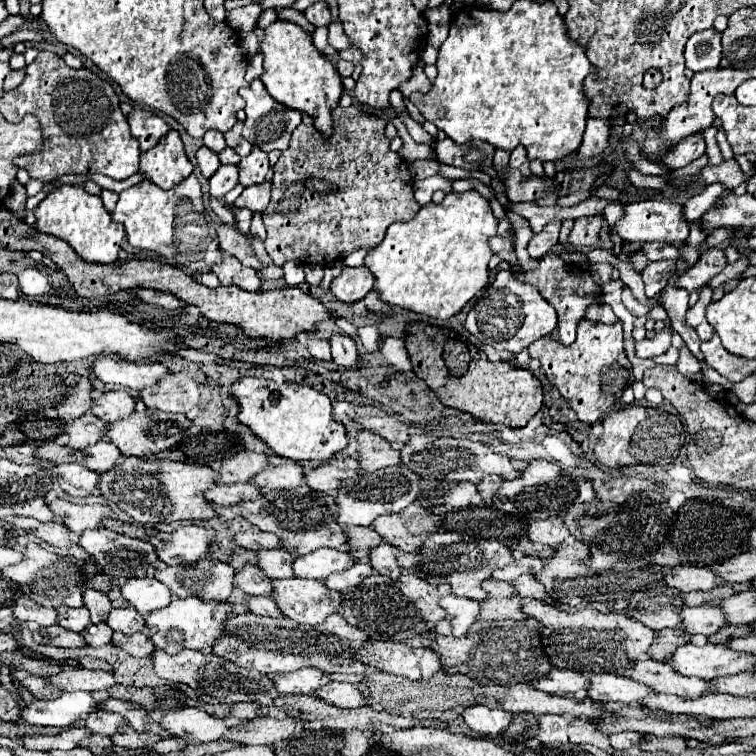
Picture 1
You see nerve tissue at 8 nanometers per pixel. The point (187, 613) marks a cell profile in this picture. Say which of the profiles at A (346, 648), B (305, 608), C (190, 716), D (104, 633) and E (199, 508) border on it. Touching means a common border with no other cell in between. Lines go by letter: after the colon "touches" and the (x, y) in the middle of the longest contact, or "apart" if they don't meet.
A: touches (223, 632)
B: apart
C: apart
D: apart
E: apart

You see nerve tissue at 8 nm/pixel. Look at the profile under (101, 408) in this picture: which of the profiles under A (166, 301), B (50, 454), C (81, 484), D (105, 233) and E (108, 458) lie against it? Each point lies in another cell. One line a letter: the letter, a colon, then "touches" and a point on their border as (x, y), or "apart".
A: apart
B: apart
C: apart
D: apart
E: apart

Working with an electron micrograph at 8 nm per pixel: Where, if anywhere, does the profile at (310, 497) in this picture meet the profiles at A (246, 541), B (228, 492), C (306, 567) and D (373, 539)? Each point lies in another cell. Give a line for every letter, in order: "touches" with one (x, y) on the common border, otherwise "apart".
A: touches (270, 532)
B: touches (252, 500)
C: touches (323, 547)
D: touches (347, 538)

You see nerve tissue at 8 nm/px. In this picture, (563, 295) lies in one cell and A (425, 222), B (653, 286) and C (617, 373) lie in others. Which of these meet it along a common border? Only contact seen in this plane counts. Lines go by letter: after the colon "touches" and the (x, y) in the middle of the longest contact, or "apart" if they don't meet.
A: touches (489, 243)
B: apart
C: touches (575, 335)

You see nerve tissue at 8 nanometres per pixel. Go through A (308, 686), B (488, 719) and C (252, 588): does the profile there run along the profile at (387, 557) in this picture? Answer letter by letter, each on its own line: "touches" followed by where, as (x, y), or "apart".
A: apart
B: apart
C: apart

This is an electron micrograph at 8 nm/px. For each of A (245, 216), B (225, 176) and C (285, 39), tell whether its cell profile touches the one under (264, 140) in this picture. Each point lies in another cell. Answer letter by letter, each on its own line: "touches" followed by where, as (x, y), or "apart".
A: apart
B: apart
C: touches (277, 100)

